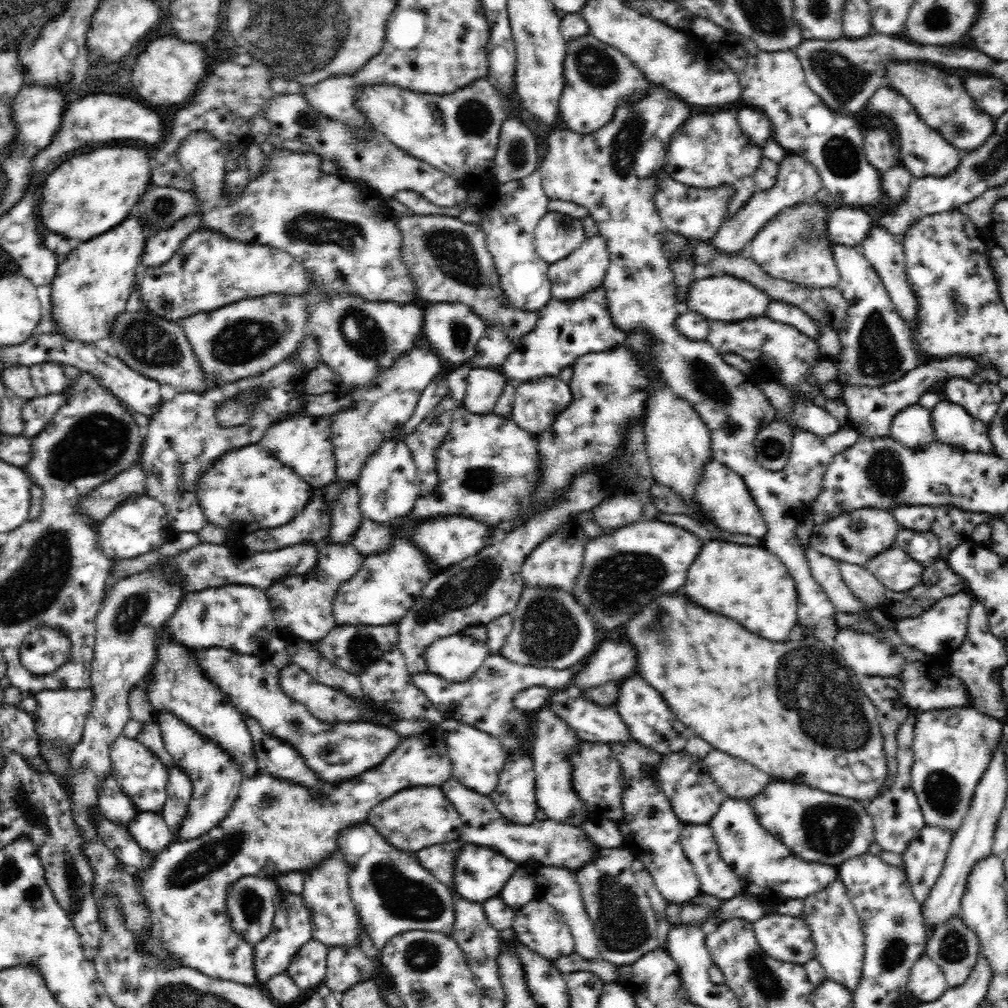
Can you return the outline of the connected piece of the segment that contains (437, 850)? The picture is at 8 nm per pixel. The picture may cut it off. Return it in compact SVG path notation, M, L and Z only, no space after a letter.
M462 840L438 844L419 850L415 853L417 862L426 870L429 870L438 880L446 883L448 887L453 886L451 864L453 856L457 853L456 848L464 843Z

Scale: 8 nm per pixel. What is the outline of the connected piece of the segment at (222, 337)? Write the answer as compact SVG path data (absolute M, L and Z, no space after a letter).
M266 293L265 295L245 298L241 301L230 303L229 305L222 306L222 308L217 308L210 312L194 314L181 321L177 321L177 323L182 327L185 337L192 347L194 356L197 358L199 364L199 369L203 374L203 378L205 378L207 382L214 379L214 384L217 386L221 383L231 383L243 378L259 375L260 373L265 372L266 369L277 365L280 361L283 361L292 353L296 352L302 340L305 338L305 324L306 320L308 320L308 313L309 310L306 308L306 302L304 302L304 299L300 295L294 295L292 293Z

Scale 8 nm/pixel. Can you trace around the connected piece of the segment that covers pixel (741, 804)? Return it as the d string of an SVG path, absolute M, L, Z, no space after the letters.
M726 798L709 825L718 841L718 857L730 865L734 873L740 876L741 884L750 892L772 888L789 900L806 899L826 890L839 876L837 868L833 866L809 863L795 857L782 841L759 825L752 804L741 798Z

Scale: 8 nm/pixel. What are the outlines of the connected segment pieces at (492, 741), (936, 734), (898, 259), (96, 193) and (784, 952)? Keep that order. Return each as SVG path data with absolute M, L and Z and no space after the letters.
M444 718L435 728L446 745L451 760L453 778L466 788L490 796L498 786L500 774L505 767L506 750L503 744L491 734L456 720Z
M953 706L950 708L943 709L932 709L926 712L917 712L916 713L916 726L914 726L914 760L911 768L911 787L917 796L917 801L921 806L921 811L923 814L923 819L925 822L925 826L931 826L932 828L939 828L940 830L947 830L951 832L952 836L960 830L962 826L962 822L964 822L964 818L966 818L966 814L970 812L970 802L972 802L972 798L974 798L974 792L976 792L976 786L978 786L978 782L982 780L982 776L984 776L984 772L988 770L988 766L990 766L990 762L992 762L992 756L994 755L994 750L996 750L996 746L1001 744L1004 741L1003 738L1004 732L1004 724L1001 720L997 718L985 715L981 713L978 709L974 707L958 707Z
M875 220L871 229L865 234L861 242L861 251L866 255L870 264L878 271L878 276L882 279L894 308L908 321L910 329L915 332L915 318L918 314L918 301L911 291L909 280L906 274L906 259L903 253L903 247L890 230L884 229L884 226L878 224Z
M100 148L68 160L48 176L42 188L42 224L48 232L80 243L112 230L128 218L150 184L148 164L148 156L136 148Z
M777 913L760 918L753 926L759 949L768 957L803 970L816 959L813 931L800 916Z

